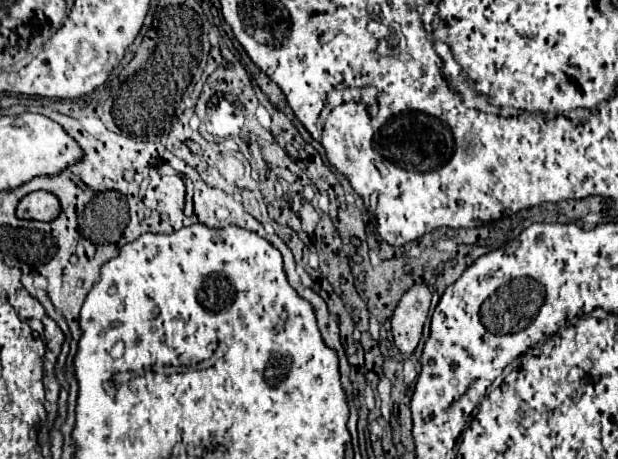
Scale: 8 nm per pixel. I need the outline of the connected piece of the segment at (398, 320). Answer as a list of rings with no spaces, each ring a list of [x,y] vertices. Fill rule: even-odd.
[[[417,284],[403,294],[393,316],[391,334],[401,354],[413,354],[421,340],[421,330],[429,312],[431,292],[425,284]]]

